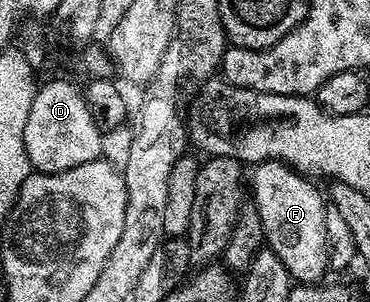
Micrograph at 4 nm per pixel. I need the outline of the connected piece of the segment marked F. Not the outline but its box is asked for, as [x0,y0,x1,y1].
[249,162,329,283]

